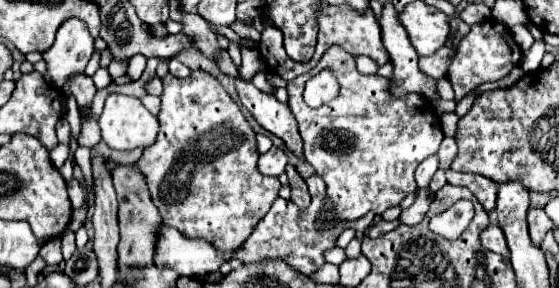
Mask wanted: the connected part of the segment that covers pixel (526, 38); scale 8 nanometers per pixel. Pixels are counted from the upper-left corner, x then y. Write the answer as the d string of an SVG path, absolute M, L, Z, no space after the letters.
M514 25L510 31L512 31L512 35L514 35L514 41L516 41L524 51L534 43L534 37L530 35L530 31L528 31L526 25Z

